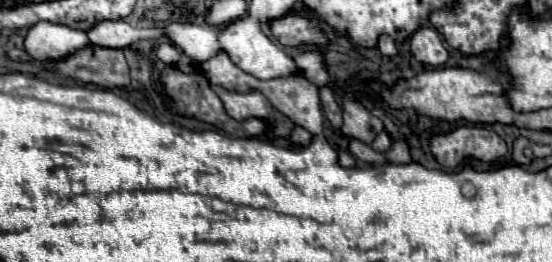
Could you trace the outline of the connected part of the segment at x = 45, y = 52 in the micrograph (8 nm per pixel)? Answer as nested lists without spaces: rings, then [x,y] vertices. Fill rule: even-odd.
[[[40,22],[28,30],[24,46],[32,60],[50,62],[60,60],[62,54],[74,54],[76,50],[90,46],[90,40],[82,30]]]

